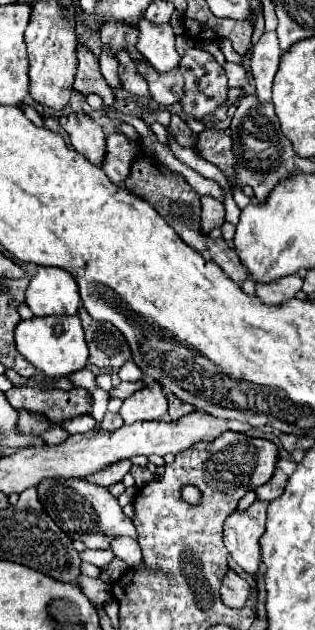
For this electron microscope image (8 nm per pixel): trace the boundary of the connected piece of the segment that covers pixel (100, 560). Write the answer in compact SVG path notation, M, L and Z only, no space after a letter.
M86 548L84 552L80 552L80 558L84 562L92 562L94 566L106 566L114 558L114 554L110 550L88 550Z

